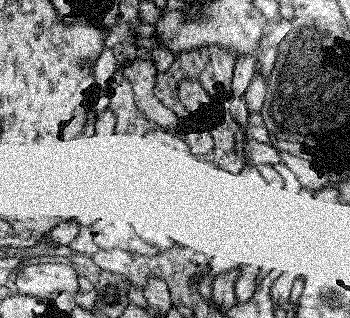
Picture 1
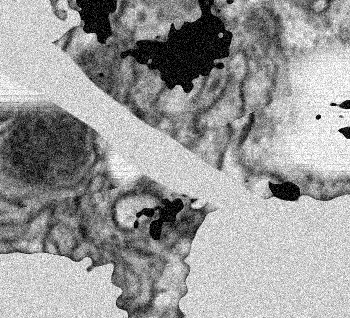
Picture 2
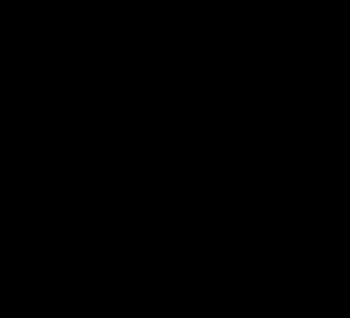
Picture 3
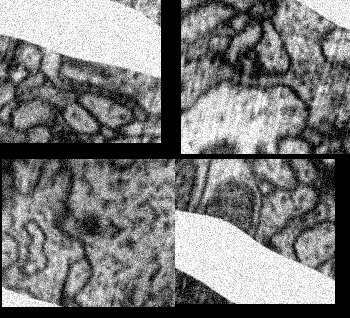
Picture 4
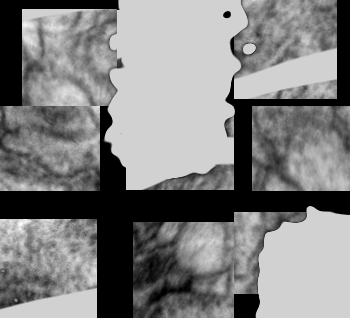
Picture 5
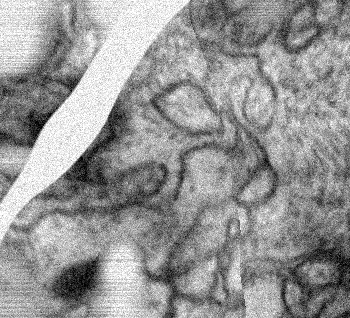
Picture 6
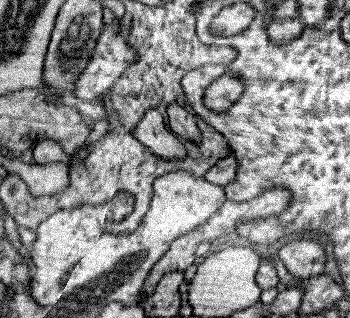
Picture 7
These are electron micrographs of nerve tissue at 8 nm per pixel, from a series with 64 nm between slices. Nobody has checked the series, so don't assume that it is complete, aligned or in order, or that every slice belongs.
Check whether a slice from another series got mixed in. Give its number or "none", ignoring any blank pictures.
none

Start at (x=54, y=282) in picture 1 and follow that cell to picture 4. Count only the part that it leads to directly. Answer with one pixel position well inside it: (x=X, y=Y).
(x=107, y=113)

